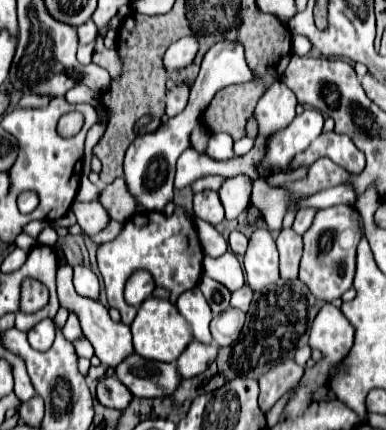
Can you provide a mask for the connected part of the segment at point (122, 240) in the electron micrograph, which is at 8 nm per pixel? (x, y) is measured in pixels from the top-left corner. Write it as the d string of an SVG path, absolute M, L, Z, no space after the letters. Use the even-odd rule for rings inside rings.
M175 207L173 215L163 215L157 211L137 211L129 221L125 221L121 233L109 241L99 245L97 249L97 267L105 283L105 295L109 307L119 309L121 321L131 325L137 310L123 301L123 289L131 273L145 269L153 275L153 281L157 287L167 289L173 303L177 297L189 289L193 289L201 279L201 261L203 261L203 249L195 231L195 223L185 215L187 211L183 207Z

